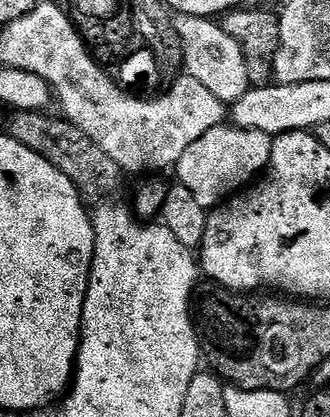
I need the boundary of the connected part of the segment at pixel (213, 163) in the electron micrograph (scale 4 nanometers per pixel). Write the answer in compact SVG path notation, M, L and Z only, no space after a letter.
M232 124L211 128L183 152L174 169L178 174L177 181L186 186L204 208L215 209L247 187L254 176L259 177L267 169L270 154L273 153L273 142L273 135Z

